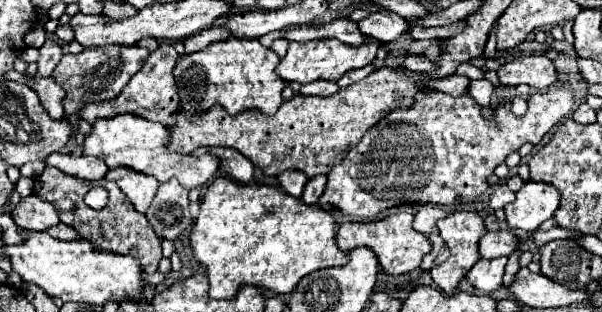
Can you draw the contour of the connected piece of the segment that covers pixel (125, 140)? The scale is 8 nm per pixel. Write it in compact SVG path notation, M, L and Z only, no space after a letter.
M120 113L108 119L96 119L92 123L92 133L84 137L84 153L100 157L108 169L128 167L144 175L154 175L158 181L168 181L172 175L186 187L194 189L204 185L218 171L218 159L210 153L202 157L172 153L166 149L168 131L162 123L146 121L134 113Z

